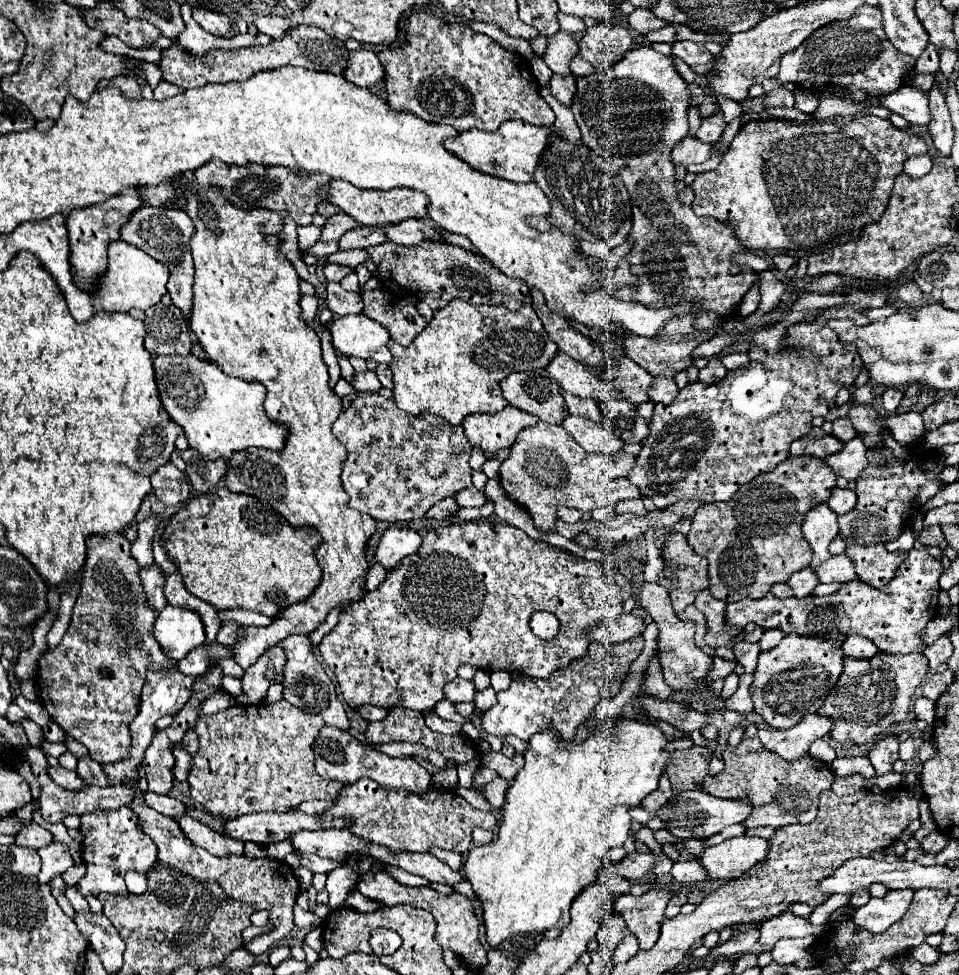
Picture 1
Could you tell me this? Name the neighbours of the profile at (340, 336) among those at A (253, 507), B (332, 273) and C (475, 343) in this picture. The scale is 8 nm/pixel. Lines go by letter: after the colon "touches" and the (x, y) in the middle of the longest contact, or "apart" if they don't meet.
A: apart
B: apart
C: touches (390, 351)

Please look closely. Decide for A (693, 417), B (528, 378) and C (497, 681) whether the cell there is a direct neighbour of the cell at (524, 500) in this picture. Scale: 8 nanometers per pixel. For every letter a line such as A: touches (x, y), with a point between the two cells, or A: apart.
A: touches (632, 481)
B: touches (550, 423)
C: apart

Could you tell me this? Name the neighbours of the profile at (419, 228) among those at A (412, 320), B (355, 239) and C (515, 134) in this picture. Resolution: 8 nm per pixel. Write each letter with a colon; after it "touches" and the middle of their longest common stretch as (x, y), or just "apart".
A: apart
B: touches (383, 232)
C: apart

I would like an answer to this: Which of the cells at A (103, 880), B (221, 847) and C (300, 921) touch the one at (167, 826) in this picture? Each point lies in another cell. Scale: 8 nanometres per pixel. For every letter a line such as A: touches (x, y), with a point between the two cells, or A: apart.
A: touches (146, 832)
B: touches (202, 847)
C: touches (293, 916)

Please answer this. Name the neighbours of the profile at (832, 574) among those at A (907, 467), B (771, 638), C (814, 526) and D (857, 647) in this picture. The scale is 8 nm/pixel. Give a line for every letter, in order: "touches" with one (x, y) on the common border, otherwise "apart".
A: touches (853, 564)
B: apart
C: touches (823, 561)
D: apart

